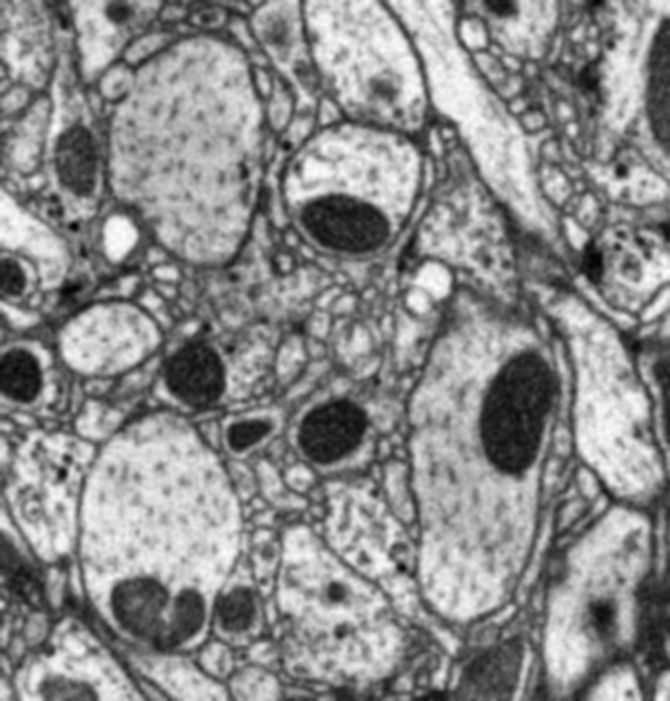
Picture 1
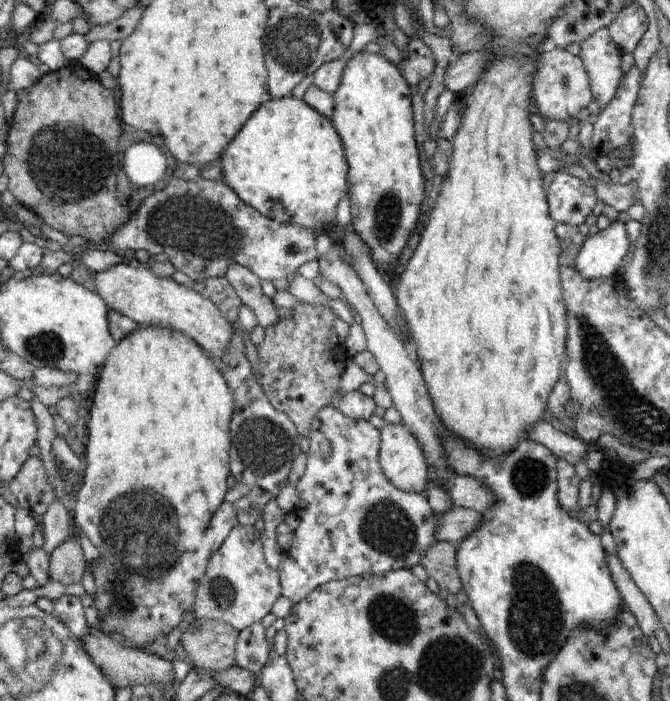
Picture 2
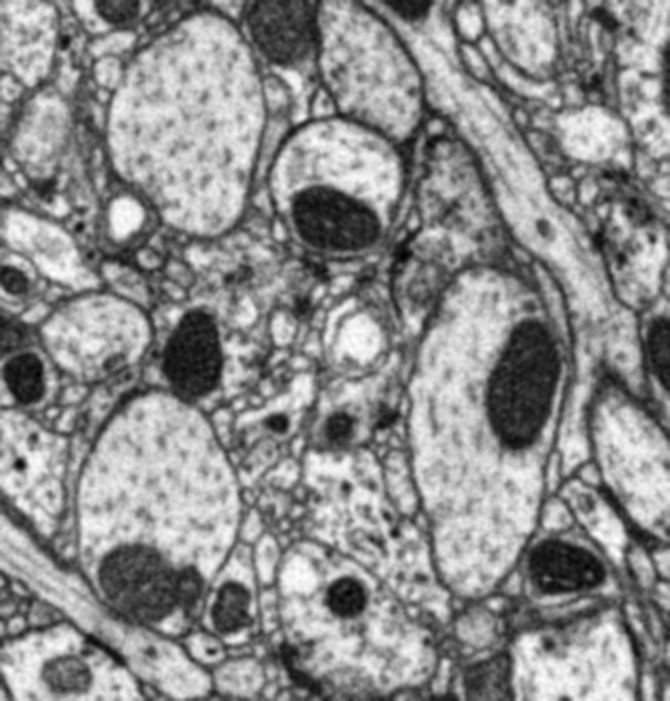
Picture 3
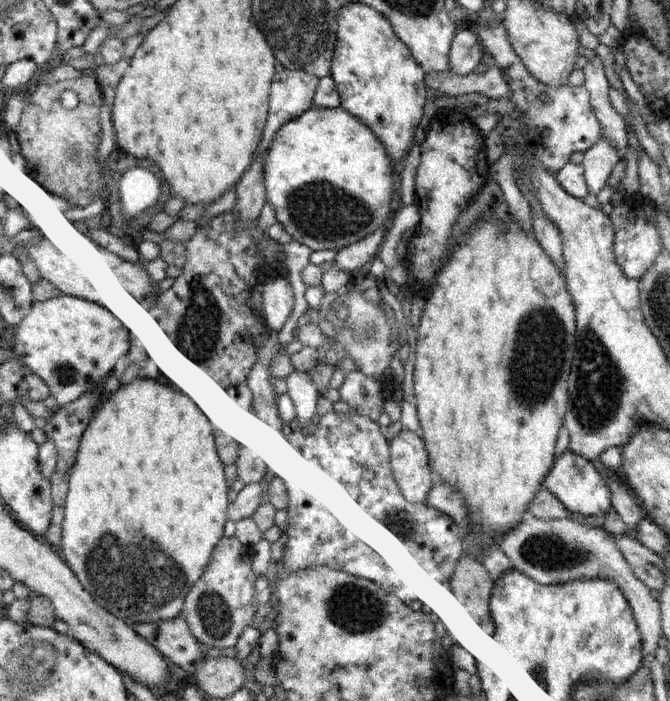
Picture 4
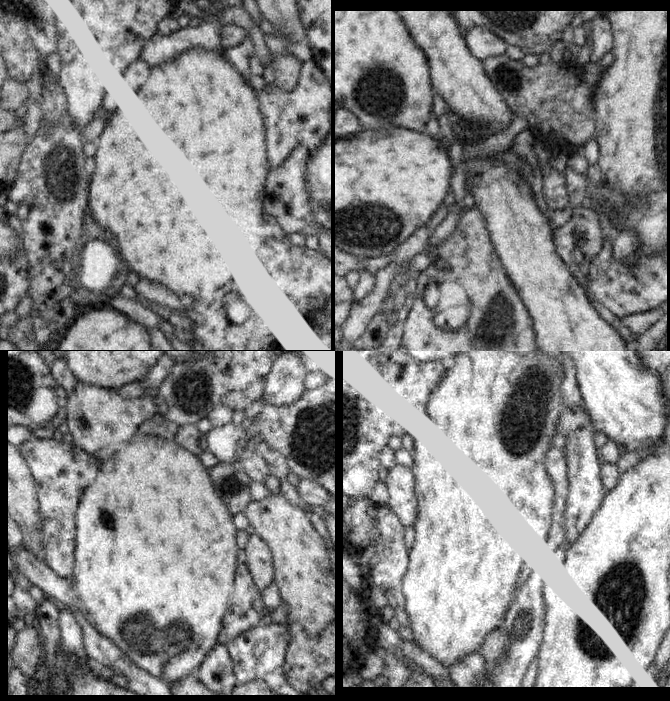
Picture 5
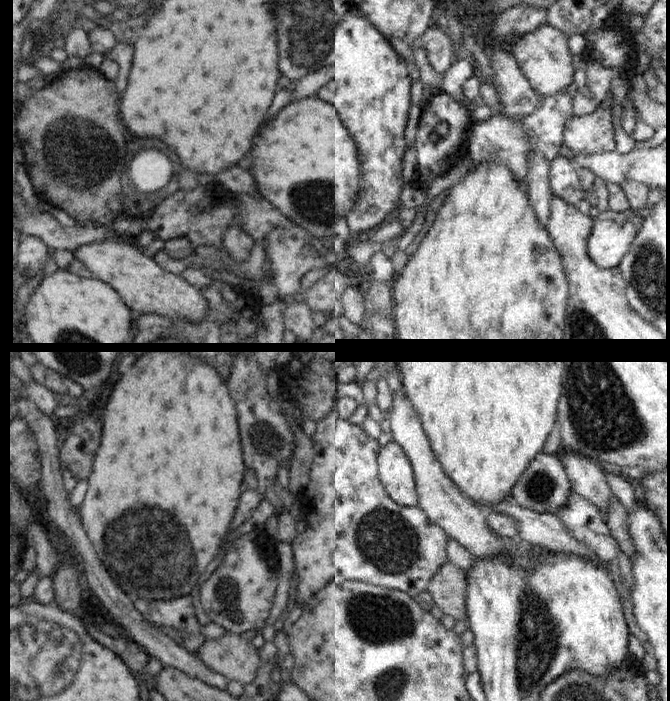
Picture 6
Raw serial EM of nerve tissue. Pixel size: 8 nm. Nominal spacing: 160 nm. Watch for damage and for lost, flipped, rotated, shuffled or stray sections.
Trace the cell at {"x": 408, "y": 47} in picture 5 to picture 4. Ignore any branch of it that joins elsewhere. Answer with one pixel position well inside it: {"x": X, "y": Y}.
{"x": 377, "y": 78}

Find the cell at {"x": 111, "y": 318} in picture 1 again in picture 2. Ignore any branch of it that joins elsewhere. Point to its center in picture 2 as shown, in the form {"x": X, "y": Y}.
{"x": 50, "y": 321}

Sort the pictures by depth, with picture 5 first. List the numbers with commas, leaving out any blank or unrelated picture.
5, 1, 3, 4, 6, 2

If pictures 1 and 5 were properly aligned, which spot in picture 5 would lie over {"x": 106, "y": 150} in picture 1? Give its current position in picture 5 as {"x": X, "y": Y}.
{"x": 93, "y": 156}

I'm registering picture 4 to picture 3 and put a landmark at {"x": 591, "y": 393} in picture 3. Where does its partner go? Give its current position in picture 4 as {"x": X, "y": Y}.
{"x": 597, "y": 387}

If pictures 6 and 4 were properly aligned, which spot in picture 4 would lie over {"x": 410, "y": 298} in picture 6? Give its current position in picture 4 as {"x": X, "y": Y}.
{"x": 422, "y": 303}

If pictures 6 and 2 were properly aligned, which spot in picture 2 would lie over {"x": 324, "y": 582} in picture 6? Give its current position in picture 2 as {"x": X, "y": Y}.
{"x": 314, "y": 581}

